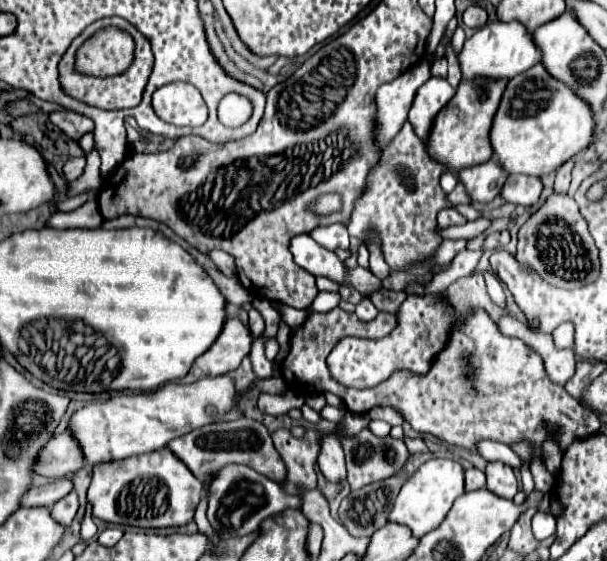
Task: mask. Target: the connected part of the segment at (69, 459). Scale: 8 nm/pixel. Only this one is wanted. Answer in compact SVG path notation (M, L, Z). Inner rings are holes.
M69 433L53 435L49 443L39 451L31 471L43 477L61 479L67 475L77 473L85 465L85 459L75 443L75 439Z

